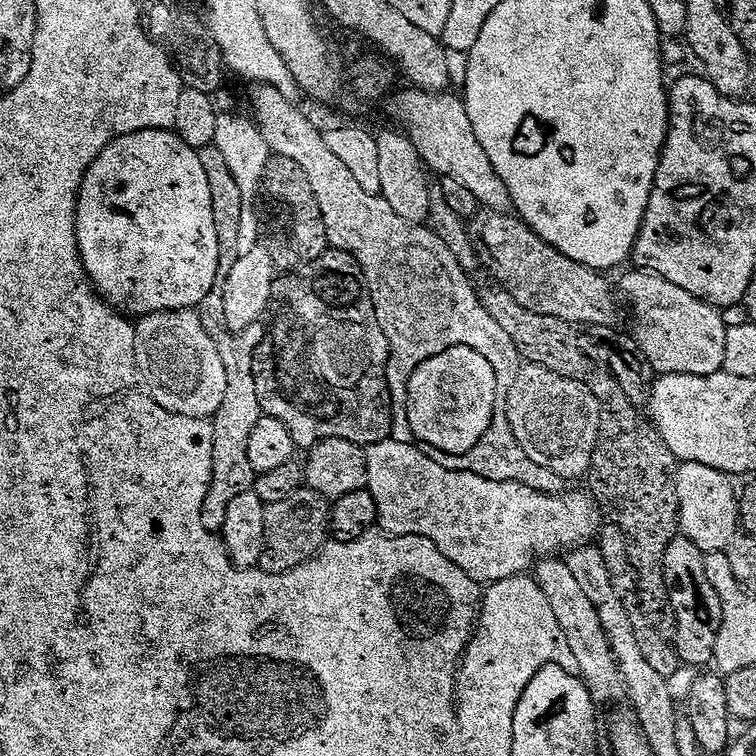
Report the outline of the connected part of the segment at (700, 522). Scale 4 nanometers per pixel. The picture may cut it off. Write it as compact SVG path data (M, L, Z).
M683 461L683 468L672 472L670 486L677 502L679 535L685 537L687 543L696 545L703 554L717 555L736 535L730 523L733 526L739 523L735 499L730 498L730 487L736 484L735 477L700 462Z

